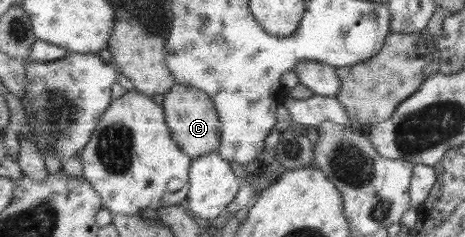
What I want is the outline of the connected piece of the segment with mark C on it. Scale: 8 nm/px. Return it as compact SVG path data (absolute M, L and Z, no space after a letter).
M175 83L175 86L164 95L163 108L171 134L179 148L193 159L205 154L219 151L222 140L221 122L218 108L211 96L203 89Z

